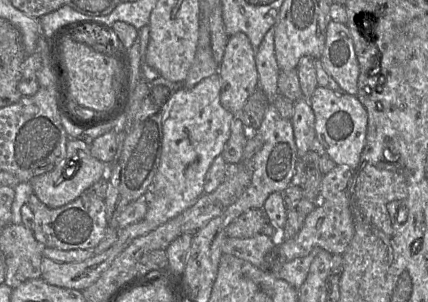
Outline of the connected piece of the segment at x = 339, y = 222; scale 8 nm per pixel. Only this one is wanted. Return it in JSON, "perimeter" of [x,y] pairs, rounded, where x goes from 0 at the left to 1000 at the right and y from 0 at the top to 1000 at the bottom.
{"perimeter":[[[808,632],[776,656],[736,666],[736,689],[713,722],[701,765],[650,811],[650,841],[661,861],[687,861],[717,848],[734,821],[752,821],[773,841],[799,841],[827,781],[827,735]]]}

